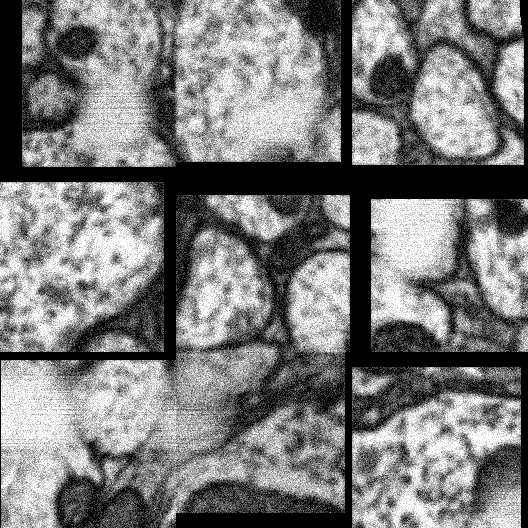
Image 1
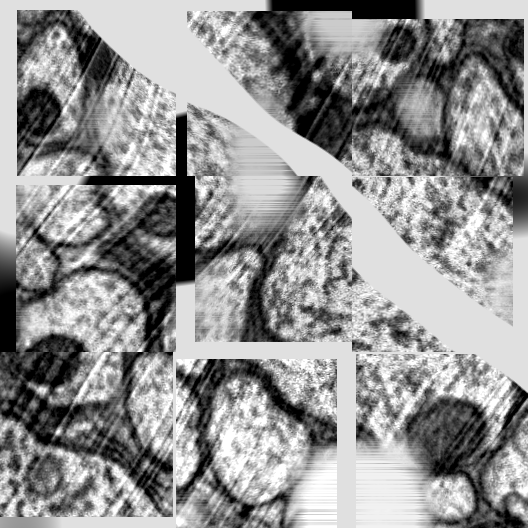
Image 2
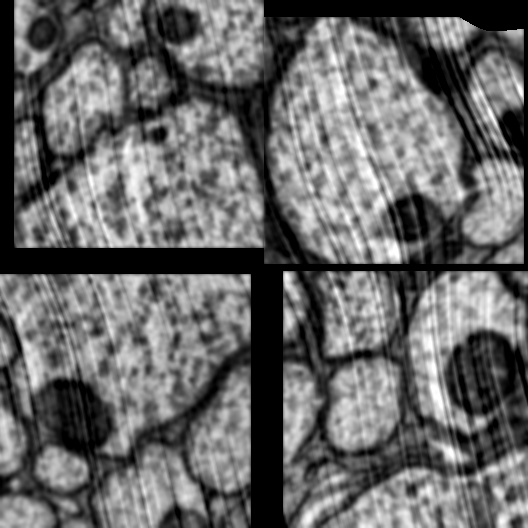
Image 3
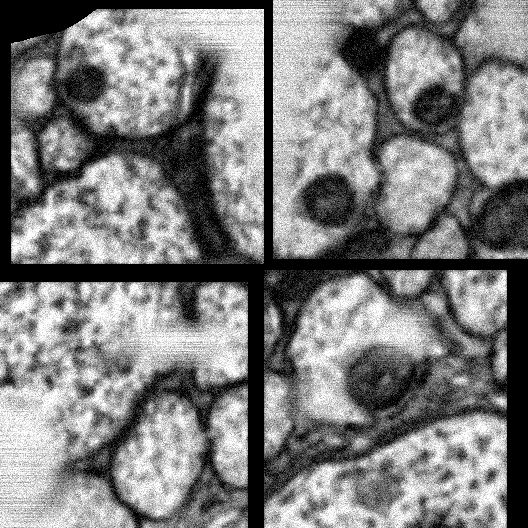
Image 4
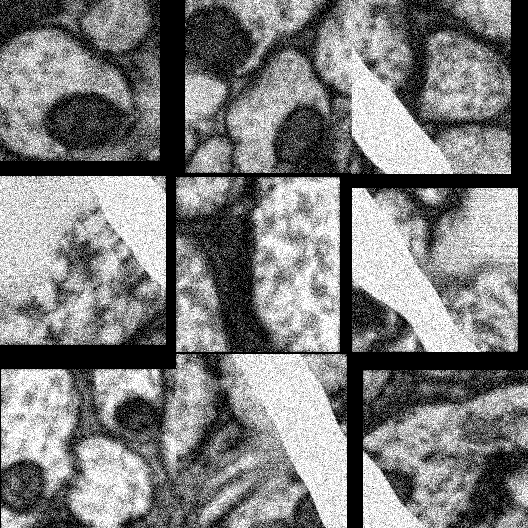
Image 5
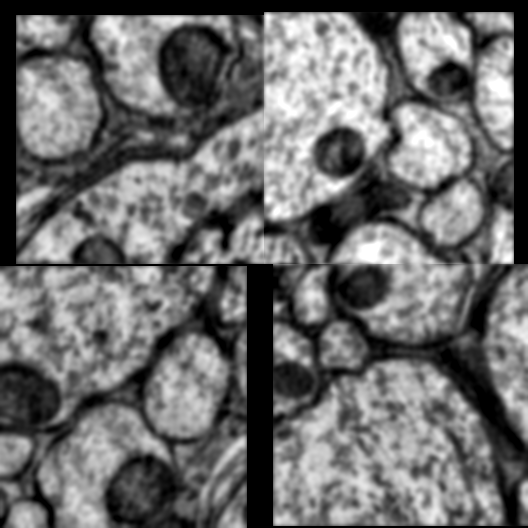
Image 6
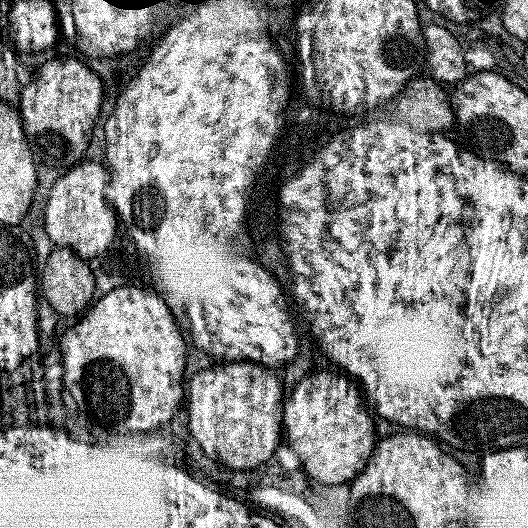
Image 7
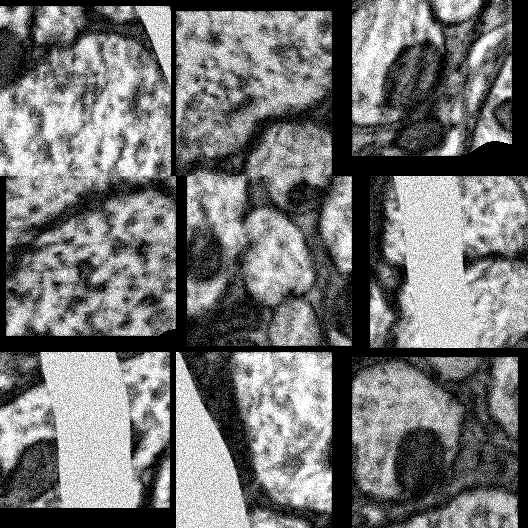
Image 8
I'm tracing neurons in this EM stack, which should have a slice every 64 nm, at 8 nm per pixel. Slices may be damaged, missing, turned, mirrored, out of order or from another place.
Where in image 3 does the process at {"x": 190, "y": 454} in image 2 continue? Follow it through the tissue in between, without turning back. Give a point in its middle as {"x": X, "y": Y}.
{"x": 365, "y": 396}

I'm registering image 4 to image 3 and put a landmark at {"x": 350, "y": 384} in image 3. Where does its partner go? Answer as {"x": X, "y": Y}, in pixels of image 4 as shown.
{"x": 232, "y": 414}

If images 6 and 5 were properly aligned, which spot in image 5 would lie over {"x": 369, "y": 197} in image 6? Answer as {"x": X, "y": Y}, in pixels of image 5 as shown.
{"x": 28, "y": 6}

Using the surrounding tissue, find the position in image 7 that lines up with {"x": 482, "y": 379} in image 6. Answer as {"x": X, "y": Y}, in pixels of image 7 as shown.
{"x": 279, "y": 157}

